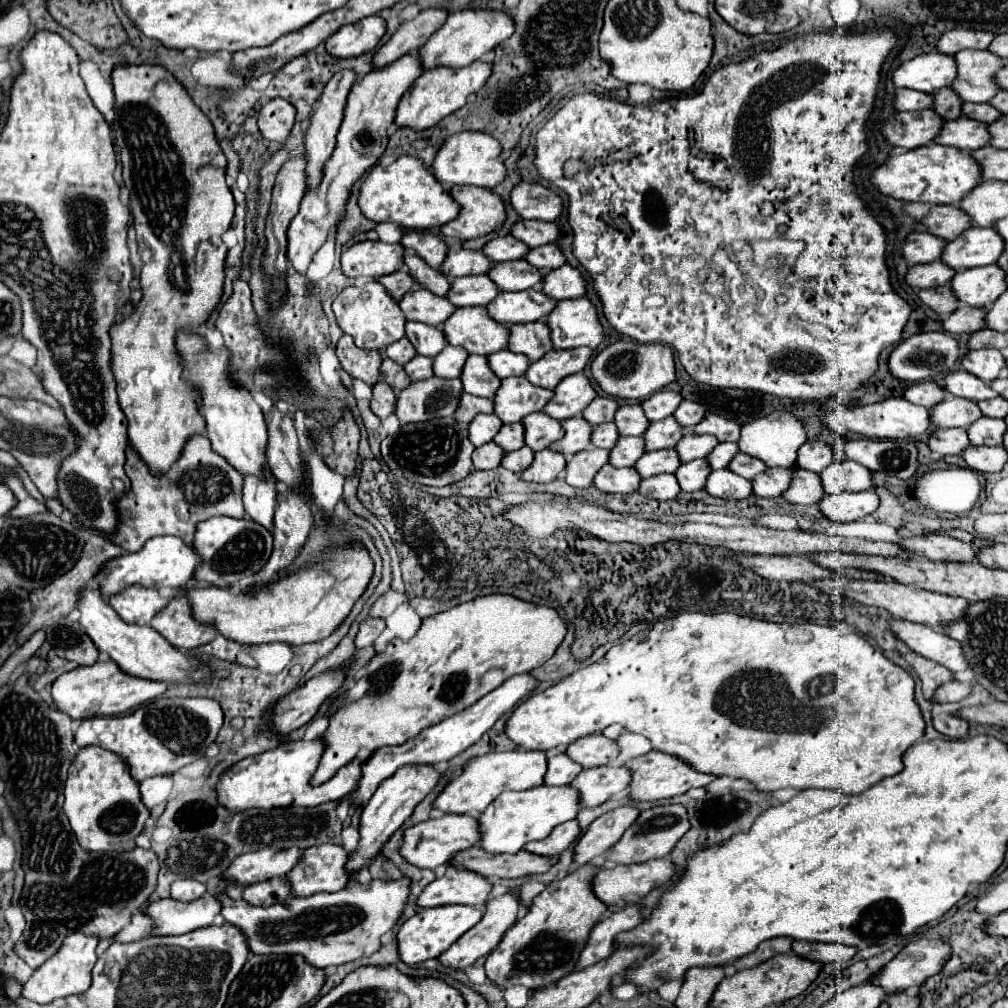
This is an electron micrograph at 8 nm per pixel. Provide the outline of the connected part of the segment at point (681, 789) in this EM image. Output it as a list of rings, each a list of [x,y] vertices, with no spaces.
[[[651,750],[649,754],[643,754],[643,756],[631,758],[623,766],[631,772],[629,796],[637,802],[655,802],[655,800],[673,798],[673,796],[685,794],[693,786],[705,786],[711,780],[715,780],[715,776],[701,774],[701,772],[693,770],[689,764],[681,762],[679,758],[673,758],[669,754],[661,754],[661,752],[655,752],[655,750]]]

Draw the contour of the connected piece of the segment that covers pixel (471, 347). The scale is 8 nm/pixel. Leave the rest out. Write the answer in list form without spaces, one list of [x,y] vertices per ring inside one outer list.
[[[457,308],[443,324],[447,342],[463,346],[469,354],[489,356],[509,346],[509,328],[493,322],[487,308]]]

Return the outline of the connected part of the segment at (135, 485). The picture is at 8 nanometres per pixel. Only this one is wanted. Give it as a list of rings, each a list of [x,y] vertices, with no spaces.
[[[206,429],[200,434],[191,436],[185,442],[175,466],[171,466],[169,472],[163,472],[159,476],[155,476],[149,470],[149,466],[141,460],[141,456],[137,454],[137,450],[133,450],[131,444],[127,444],[125,456],[127,456],[127,476],[131,480],[131,488],[117,502],[119,524],[115,532],[101,534],[99,530],[87,530],[85,526],[81,526],[81,522],[77,522],[77,518],[71,518],[73,526],[103,536],[119,544],[127,552],[135,552],[149,538],[165,536],[165,534],[177,536],[185,544],[191,544],[195,526],[213,516],[231,516],[231,518],[245,516],[243,502],[241,502],[243,476],[233,466],[229,466],[225,458],[213,452]]]

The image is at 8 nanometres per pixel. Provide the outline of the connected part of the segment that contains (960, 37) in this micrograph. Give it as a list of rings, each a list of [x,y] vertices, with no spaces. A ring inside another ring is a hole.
[[[949,30],[945,32],[939,42],[937,50],[949,56],[955,56],[959,50],[965,48],[979,48],[987,50],[989,44],[993,42],[993,32],[979,32],[979,30]]]

